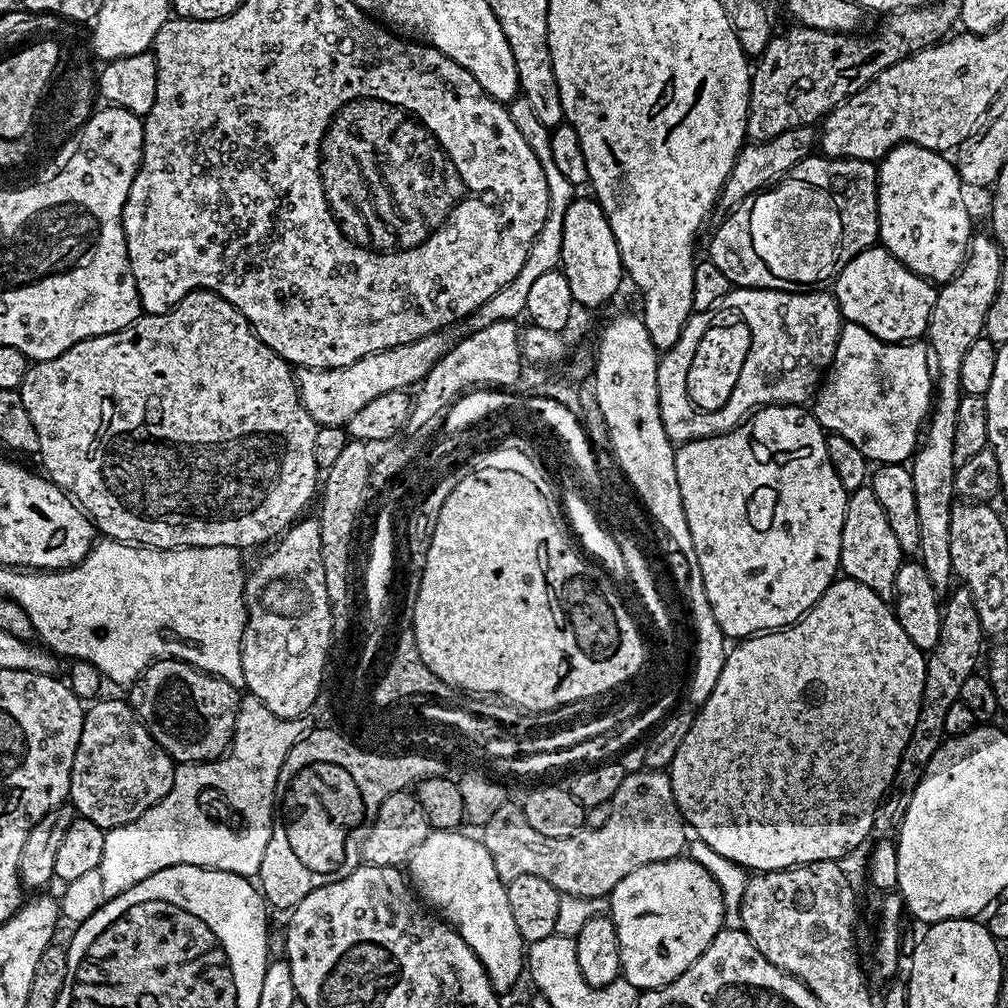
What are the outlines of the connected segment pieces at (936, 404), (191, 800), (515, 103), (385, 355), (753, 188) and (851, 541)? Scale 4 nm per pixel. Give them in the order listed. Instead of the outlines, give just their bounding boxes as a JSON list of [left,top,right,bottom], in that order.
[[910,234,1002,590],[98,694,315,899],[466,94,574,332],[295,332,446,428],[719,126,818,210],[839,486,905,594]]

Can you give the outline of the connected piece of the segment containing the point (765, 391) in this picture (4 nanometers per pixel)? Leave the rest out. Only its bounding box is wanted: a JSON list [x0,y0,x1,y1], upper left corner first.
[738,288,842,410]

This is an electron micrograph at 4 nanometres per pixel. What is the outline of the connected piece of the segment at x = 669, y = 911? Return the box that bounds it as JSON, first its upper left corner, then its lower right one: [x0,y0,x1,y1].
[610,858,724,990]

